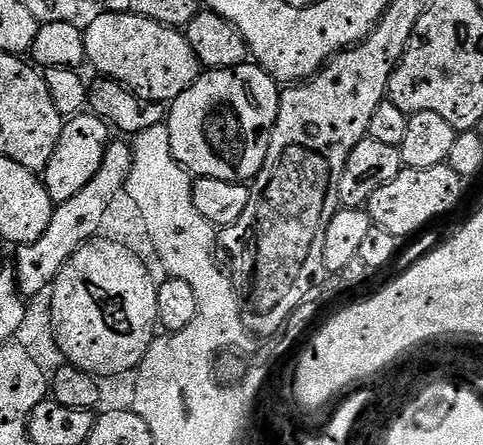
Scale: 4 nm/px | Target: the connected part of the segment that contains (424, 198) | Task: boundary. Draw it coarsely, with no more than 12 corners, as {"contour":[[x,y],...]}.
{"contour":[[446,163],[405,168],[372,193],[371,224],[414,235],[461,201]]}

